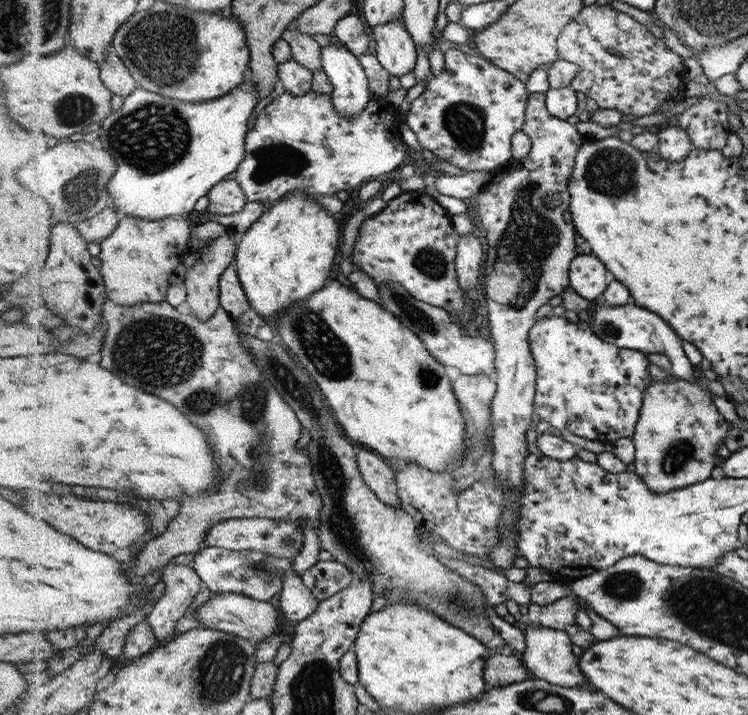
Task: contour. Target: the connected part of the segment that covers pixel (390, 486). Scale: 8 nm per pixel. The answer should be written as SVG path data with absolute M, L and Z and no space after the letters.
M360 446L358 454L359 468L368 488L384 504L398 507L397 482L395 470L384 463L382 456L372 449Z

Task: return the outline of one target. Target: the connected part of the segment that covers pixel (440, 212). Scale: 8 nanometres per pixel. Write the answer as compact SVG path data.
M413 190L389 200L381 212L362 222L360 236L350 254L350 262L355 268L360 268L377 287L387 283L400 284L416 300L444 308L454 315L456 310L464 308L464 300L466 300L466 293L460 289L454 272L454 252L458 243L458 234L450 224L448 212L424 191Z

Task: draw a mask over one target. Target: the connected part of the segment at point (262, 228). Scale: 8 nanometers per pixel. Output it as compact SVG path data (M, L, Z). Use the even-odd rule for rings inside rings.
M292 190L272 208L265 210L245 234L238 247L236 265L245 292L254 309L272 324L278 322L276 318L280 318L280 314L287 310L288 306L294 306L306 300L310 294L318 293L330 278L334 258L338 254L340 230L334 218L328 216L325 210L314 196L306 194L306 190Z

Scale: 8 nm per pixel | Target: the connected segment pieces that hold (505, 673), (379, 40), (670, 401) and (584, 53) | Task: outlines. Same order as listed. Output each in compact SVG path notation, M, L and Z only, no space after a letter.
M498 652L486 660L482 676L489 688L500 688L528 680L529 673L518 654L502 655Z
M402 18L374 26L371 36L376 42L375 56L389 74L400 77L415 70L418 60L415 41L404 28Z
M675 375L655 380L644 392L642 411L631 436L635 446L635 473L644 478L652 493L670 493L703 483L712 476L720 443L730 422L712 404L712 393L703 384Z
M610 3L602 5L586 5L578 15L575 23L568 23L557 40L560 59L578 64L582 69L569 84L575 91L596 100L600 109L616 109L633 120L656 112L656 108L668 100L682 102L684 100L685 66L682 58L674 53L664 39L654 36L645 24L637 22L629 16L615 10Z

